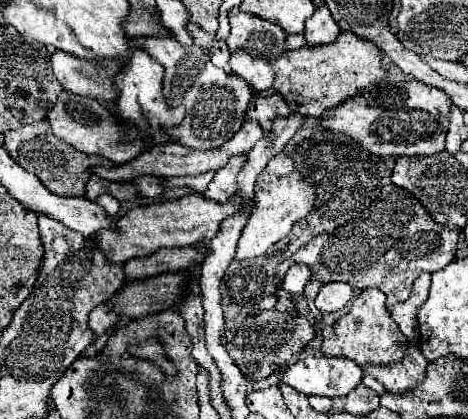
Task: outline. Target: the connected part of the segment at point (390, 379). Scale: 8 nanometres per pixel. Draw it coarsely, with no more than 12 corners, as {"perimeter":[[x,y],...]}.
{"perimeter":[[417,346],[393,366],[361,366],[397,394],[423,380],[427,360]]}

